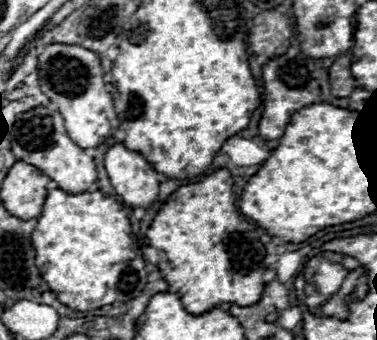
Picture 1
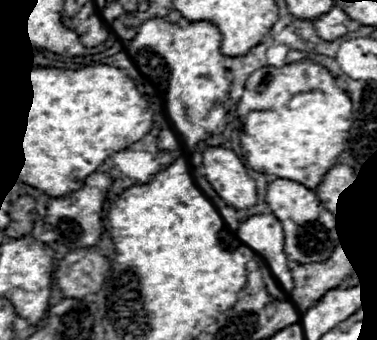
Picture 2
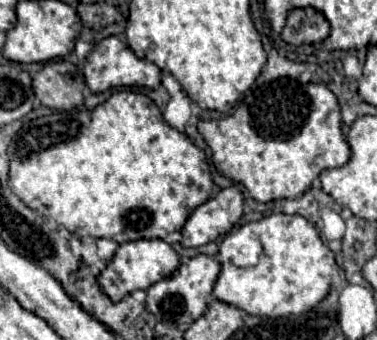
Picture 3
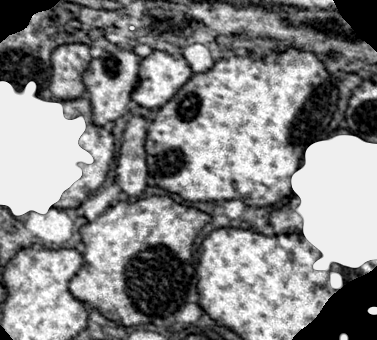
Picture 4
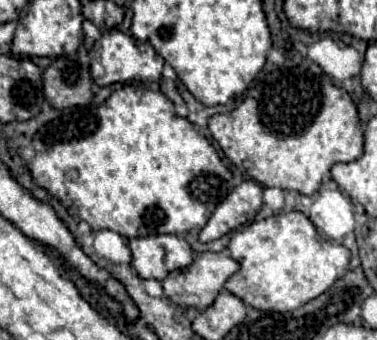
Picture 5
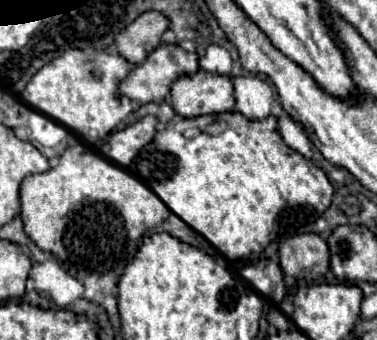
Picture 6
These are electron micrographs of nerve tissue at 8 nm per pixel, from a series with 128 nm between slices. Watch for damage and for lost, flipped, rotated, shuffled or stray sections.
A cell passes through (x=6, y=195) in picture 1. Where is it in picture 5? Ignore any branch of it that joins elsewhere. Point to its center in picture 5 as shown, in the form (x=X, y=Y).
(x=213, y=324)

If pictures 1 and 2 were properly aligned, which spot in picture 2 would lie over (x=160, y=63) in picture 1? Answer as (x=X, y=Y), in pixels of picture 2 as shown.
(x=200, y=274)

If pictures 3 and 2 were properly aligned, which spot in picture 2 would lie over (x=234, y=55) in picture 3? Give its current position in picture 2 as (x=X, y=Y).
(x=98, y=91)

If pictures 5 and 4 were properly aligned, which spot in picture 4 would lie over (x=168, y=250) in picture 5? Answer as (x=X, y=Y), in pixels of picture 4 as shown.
(x=153, y=96)

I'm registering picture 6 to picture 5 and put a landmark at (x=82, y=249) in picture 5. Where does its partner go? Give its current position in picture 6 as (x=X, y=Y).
(x=285, y=94)

